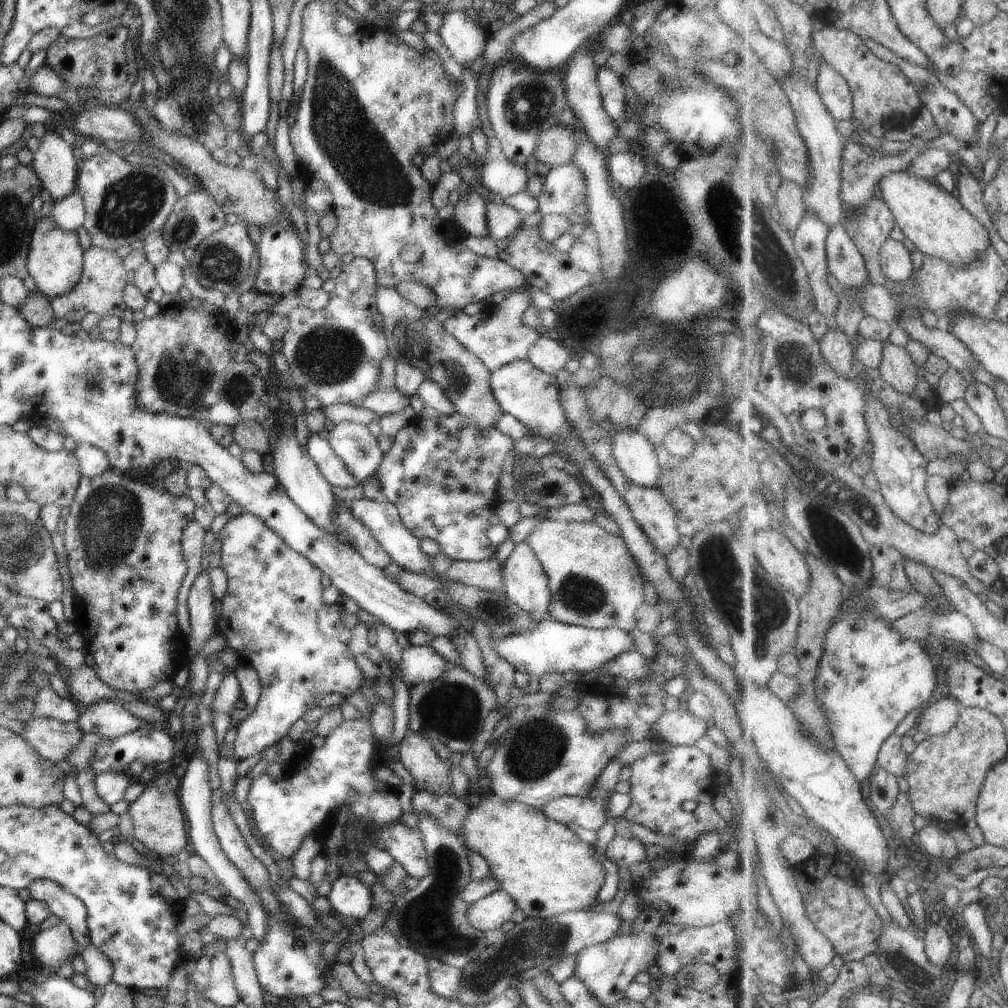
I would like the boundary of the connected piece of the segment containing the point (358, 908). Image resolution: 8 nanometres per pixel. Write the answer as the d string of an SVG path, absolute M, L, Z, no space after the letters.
M356 875L336 877L326 898L334 911L356 921L362 921L372 909L372 890Z

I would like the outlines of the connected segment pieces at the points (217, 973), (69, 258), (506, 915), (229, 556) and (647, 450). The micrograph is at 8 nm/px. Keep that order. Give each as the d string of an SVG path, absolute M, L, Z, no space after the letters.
M225 952L211 957L209 976L209 987L204 997L218 1006L236 1006L239 994L234 984L233 968Z
M50 215L38 219L33 228L27 254L27 271L28 274L34 278L38 291L45 294L48 298L71 291L83 273L83 249L80 247L80 243L78 243L76 231L67 231L59 227L57 222Z
M498 890L475 903L471 903L468 920L479 931L498 930L504 922L511 920L516 909L515 900L512 900L507 892Z
M241 513L238 516L230 518L219 533L217 533L217 536L220 538L221 544L221 560L219 566L227 574L227 593L220 600L222 604L221 611L224 612L224 616L228 620L230 630L234 630L236 636L242 638L242 642L244 642L244 654L242 656L248 654L246 656L246 662L256 670L261 684L261 693L256 707L252 714L249 714L246 720L240 722L237 726L237 735L233 744L230 746L234 750L235 758L238 761L242 761L248 758L248 756L254 756L254 754L262 752L269 746L278 745L282 738L288 734L288 731L290 732L292 724L299 718L303 718L306 712L317 704L317 699L321 695L336 693L346 699L347 696L362 688L365 678L358 665L354 662L355 656L349 651L347 644L340 642L336 636L342 629L342 617L346 612L344 605L340 602L328 606L323 601L323 586L320 583L323 572L319 568L316 568L305 556L293 551L284 542L284 539L278 533L275 533L261 518L250 513Z
M635 428L616 432L611 440L614 460L618 468L634 484L657 487L661 468L656 458L655 447Z

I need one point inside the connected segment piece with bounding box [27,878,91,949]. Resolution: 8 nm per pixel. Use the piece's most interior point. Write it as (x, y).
(61, 902)

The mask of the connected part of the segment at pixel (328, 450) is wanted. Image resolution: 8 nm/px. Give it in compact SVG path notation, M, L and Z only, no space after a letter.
M311 433L308 437L305 449L310 458L316 463L322 476L328 480L332 486L352 487L360 484L355 476L350 474L348 467L342 459L334 452L330 443L321 438L318 433Z

